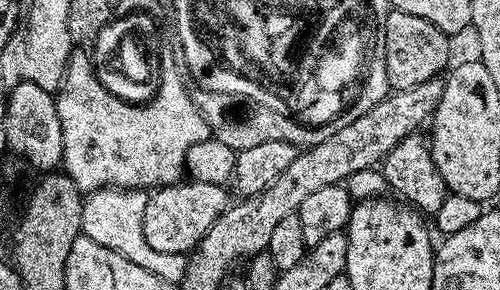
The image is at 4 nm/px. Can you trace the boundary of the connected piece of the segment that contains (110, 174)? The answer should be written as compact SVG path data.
M84 50L73 51L55 97L58 122L62 122L62 168L81 193L89 194L103 188L155 190L177 183L185 175L184 159L188 151L195 144L209 139L210 131L198 106L191 101L190 88L184 85L185 77L167 72L159 77L154 95L147 102L124 100L96 77L94 60L89 53L87 56Z

